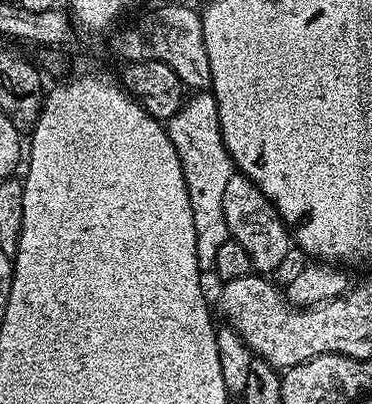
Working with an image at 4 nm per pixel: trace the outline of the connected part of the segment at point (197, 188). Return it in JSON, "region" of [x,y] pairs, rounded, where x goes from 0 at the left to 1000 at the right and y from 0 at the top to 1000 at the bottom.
{"region":[[[465,334],[454,342],[487,391],[492,438],[503,448],[503,478],[513,488],[513,537],[524,537],[524,597],[543,673],[570,673],[589,614],[621,587],[610,547],[599,537],[599,478],[610,448],[632,428],[626,391],[599,359],[599,339],[583,334]]]}

